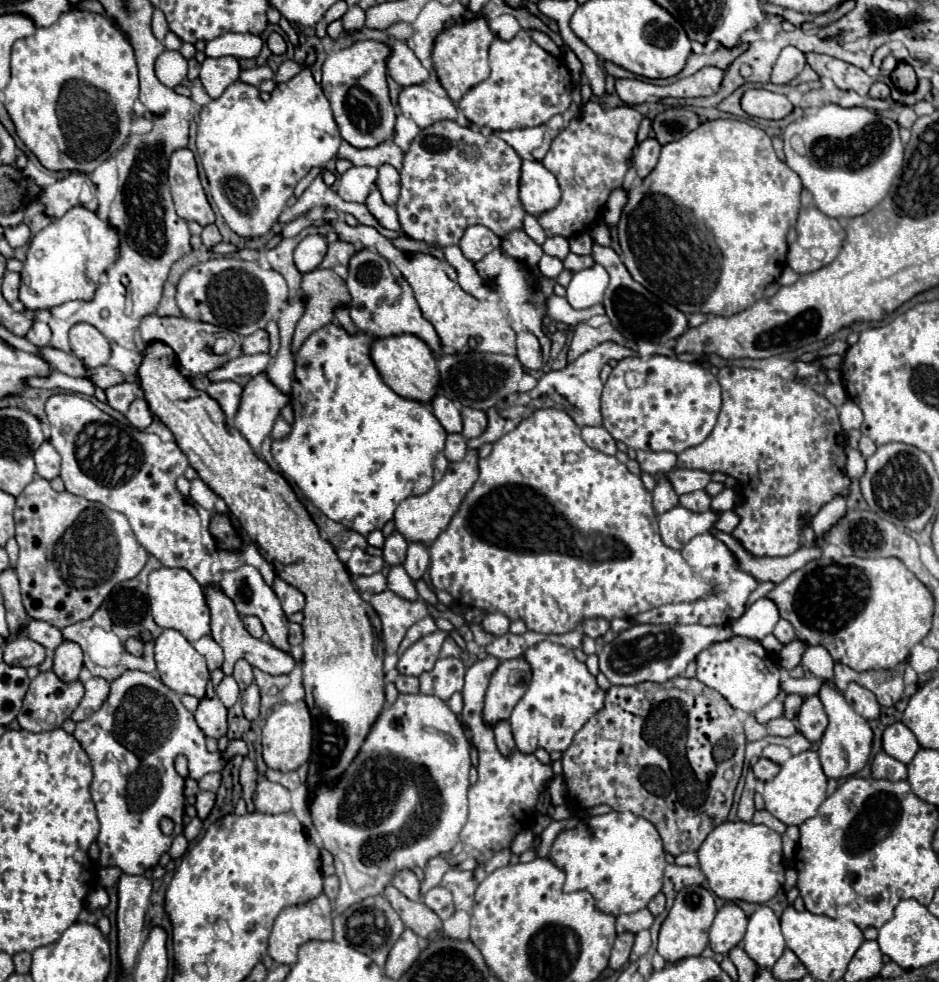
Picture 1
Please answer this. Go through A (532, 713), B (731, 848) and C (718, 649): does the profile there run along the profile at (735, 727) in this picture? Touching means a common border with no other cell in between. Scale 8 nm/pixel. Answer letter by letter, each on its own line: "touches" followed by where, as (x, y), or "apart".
A: touches (587, 721)
B: touches (709, 833)
C: touches (716, 690)

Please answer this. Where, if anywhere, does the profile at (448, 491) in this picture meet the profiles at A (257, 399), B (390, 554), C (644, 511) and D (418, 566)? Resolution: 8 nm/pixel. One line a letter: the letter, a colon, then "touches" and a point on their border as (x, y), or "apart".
A: apart
B: touches (402, 534)
C: touches (459, 504)
D: touches (419, 541)

